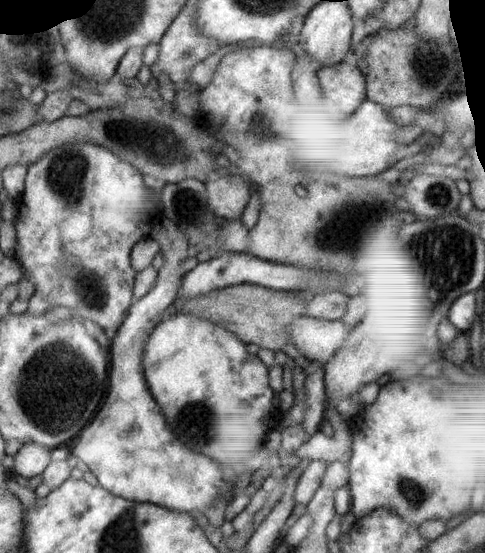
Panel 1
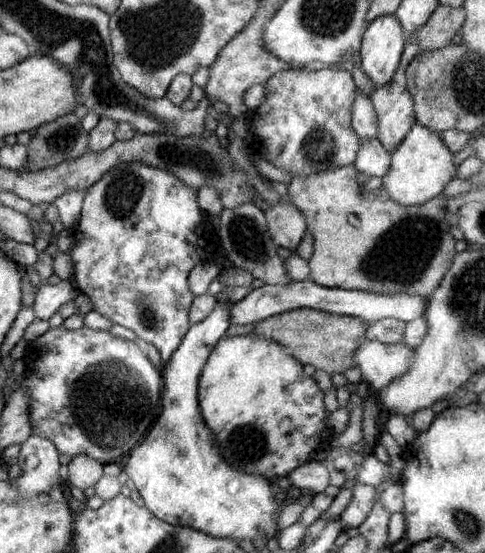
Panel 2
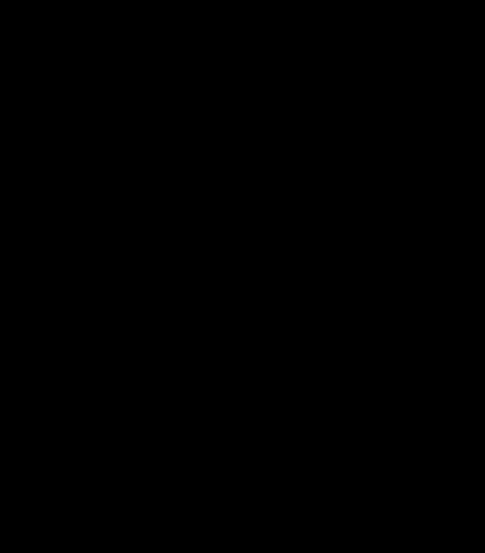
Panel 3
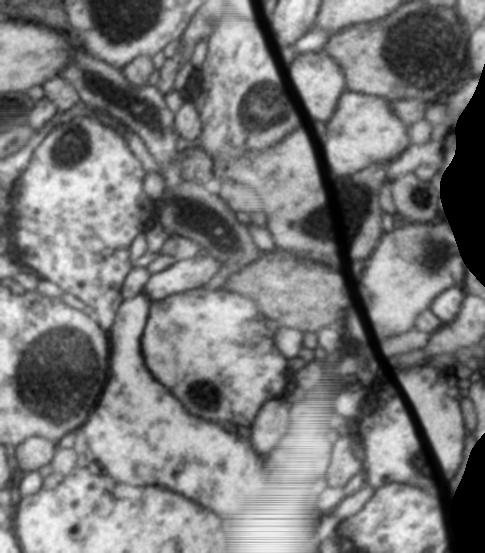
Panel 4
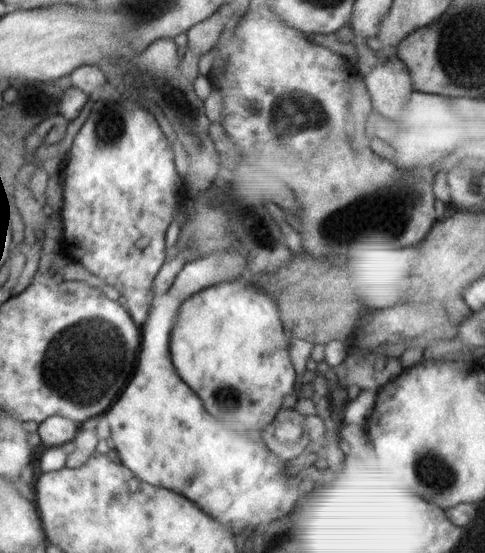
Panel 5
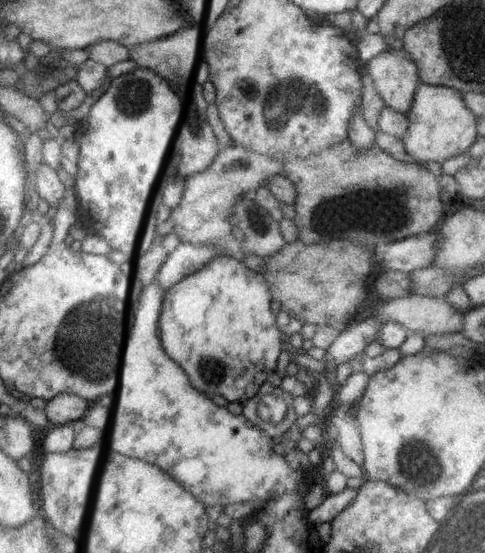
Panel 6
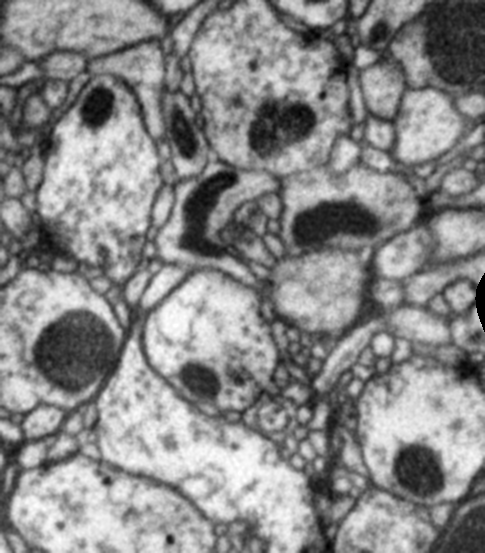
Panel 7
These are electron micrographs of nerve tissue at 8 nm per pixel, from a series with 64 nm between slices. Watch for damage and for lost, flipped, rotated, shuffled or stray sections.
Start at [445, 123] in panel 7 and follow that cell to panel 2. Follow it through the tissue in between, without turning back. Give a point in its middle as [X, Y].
[420, 169]

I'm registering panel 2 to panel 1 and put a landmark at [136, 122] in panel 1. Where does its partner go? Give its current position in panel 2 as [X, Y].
[190, 144]

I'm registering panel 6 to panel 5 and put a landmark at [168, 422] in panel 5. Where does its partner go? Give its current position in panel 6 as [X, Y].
[150, 396]

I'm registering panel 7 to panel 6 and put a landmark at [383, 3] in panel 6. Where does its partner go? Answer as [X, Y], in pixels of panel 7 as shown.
[367, 11]

